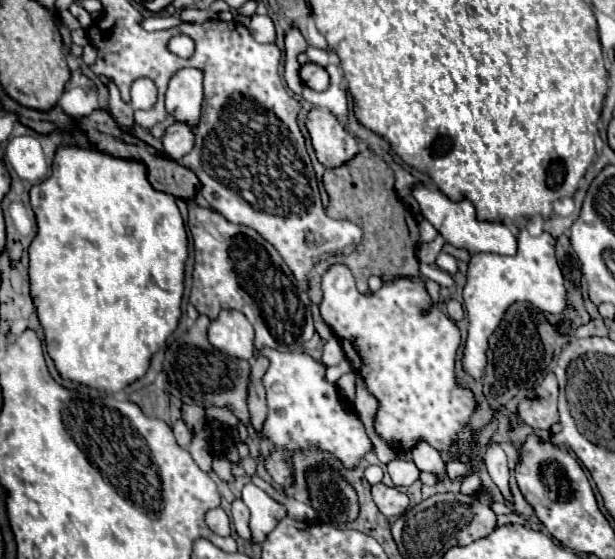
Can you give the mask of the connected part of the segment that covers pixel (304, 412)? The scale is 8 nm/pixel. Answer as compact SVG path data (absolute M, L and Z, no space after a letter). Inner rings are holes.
M263 348L261 352L271 362L263 378L267 390L267 406L269 406L269 416L263 426L263 436L271 438L277 446L275 454L265 462L265 466L279 484L279 488L291 484L291 474L283 462L285 456L283 450L291 452L297 448L317 446L321 450L333 452L343 462L345 468L353 468L359 462L359 458L365 456L373 446L365 434L359 416L341 402L337 386L323 380L325 366L307 354L277 352L269 348Z

